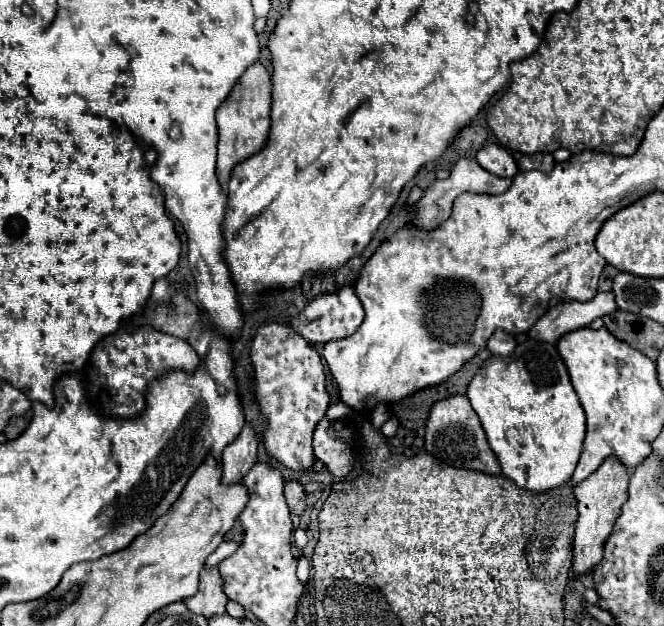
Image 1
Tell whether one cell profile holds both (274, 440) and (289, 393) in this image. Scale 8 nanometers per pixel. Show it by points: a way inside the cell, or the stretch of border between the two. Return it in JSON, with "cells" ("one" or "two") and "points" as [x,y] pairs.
{"cells":"one","points":[[280,419]]}

